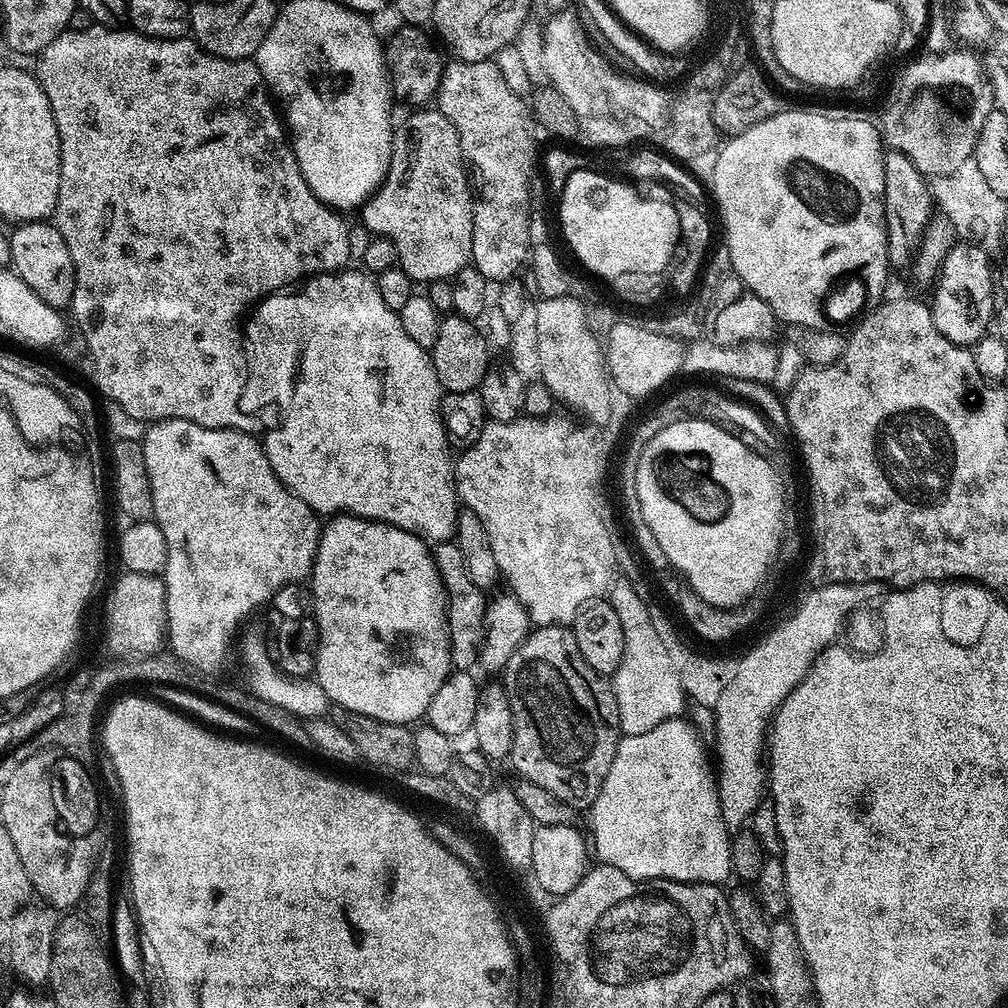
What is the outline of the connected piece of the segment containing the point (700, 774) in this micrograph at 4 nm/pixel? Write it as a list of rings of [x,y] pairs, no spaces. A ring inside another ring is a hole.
[[[684,718],[662,722],[658,726],[654,726],[654,730],[646,730],[646,734],[621,735],[614,754],[614,762],[610,762],[610,770],[606,770],[606,778],[602,782],[602,790],[598,790],[598,798],[590,809],[590,815],[592,815],[590,844],[594,849],[595,859],[599,863],[614,866],[618,870],[622,870],[622,874],[626,874],[631,880],[641,882],[677,880],[683,884],[715,884],[720,886],[723,885],[724,879],[729,879],[732,876],[732,836],[728,823],[722,818],[718,780],[713,769],[712,772],[708,769],[708,756],[704,753],[704,748],[706,748],[705,741],[701,740],[695,728]]]

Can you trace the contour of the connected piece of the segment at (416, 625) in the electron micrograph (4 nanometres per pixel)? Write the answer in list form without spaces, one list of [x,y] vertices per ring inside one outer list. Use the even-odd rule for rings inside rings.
[[[337,514],[323,525],[320,534],[320,545],[314,558],[312,575],[310,577],[312,590],[312,610],[316,620],[316,632],[320,637],[314,643],[316,657],[316,670],[314,679],[316,683],[326,690],[329,701],[337,709],[366,714],[366,718],[378,718],[382,722],[412,726],[416,719],[427,717],[428,707],[434,699],[434,694],[442,687],[442,682],[453,672],[450,658],[450,630],[448,629],[448,599],[442,586],[442,578],[436,569],[429,545],[412,532],[402,530],[398,526],[383,524],[377,520],[360,520],[356,516]]]

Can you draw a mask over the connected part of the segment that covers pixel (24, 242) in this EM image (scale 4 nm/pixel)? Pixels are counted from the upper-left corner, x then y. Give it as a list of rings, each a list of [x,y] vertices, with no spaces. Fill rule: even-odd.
[[[33,220],[13,227],[10,232],[11,269],[34,294],[42,298],[44,304],[52,310],[64,310],[74,298],[74,262],[70,250],[56,229],[55,223]]]

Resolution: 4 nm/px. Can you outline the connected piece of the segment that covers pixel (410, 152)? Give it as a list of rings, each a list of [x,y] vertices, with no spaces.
[[[428,110],[413,111],[416,112],[413,116],[406,117],[401,124],[399,121],[398,127],[395,129],[392,137],[392,157],[390,158],[388,173],[384,175],[384,181],[380,183],[380,187],[364,201],[358,212],[361,222],[372,231],[371,235],[373,237],[394,242],[398,266],[414,282],[420,282],[420,280],[424,280],[423,282],[448,280],[455,276],[458,270],[469,267],[472,259],[472,202],[474,199],[474,192],[470,187],[469,173],[466,171],[464,151],[460,149],[460,139],[451,122],[449,122],[439,110],[432,110],[432,112],[424,111]]]

